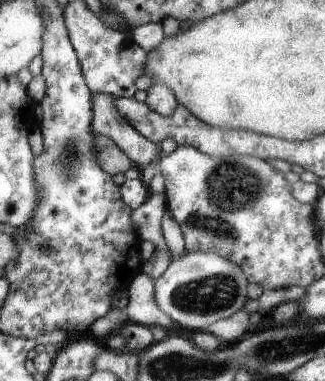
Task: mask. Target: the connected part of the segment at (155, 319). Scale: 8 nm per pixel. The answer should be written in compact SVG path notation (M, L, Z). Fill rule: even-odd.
M140 273L127 287L128 304L125 307L129 321L150 326L160 326L166 330L174 321L163 313L154 299L155 280L151 275Z

